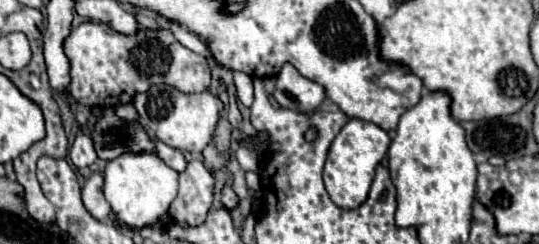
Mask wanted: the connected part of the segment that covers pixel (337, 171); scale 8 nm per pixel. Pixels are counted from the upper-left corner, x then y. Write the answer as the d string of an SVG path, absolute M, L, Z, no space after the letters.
M352 118L338 132L338 136L334 138L330 146L328 160L324 166L324 184L336 206L344 210L352 210L352 208L358 208L366 200L370 182L374 178L374 170L380 164L380 160L386 156L388 146L390 146L388 132L376 126L374 122Z

